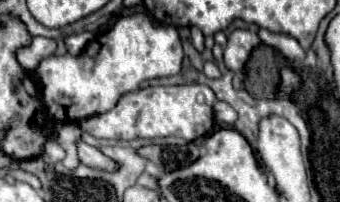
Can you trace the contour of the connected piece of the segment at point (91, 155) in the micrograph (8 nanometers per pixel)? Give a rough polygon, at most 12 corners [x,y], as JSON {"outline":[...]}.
{"outline":[[79,142],[79,160],[85,166],[117,172],[119,164],[99,148]]}

